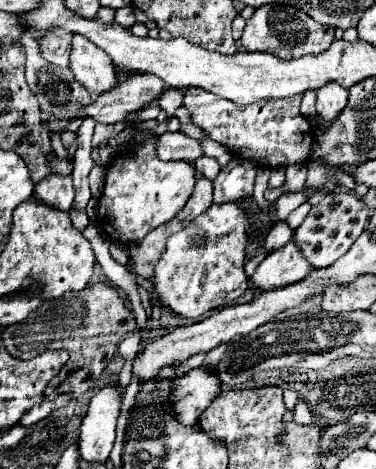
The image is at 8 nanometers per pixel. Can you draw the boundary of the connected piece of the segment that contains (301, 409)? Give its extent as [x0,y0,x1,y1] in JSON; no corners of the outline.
[294,397,313,426]

